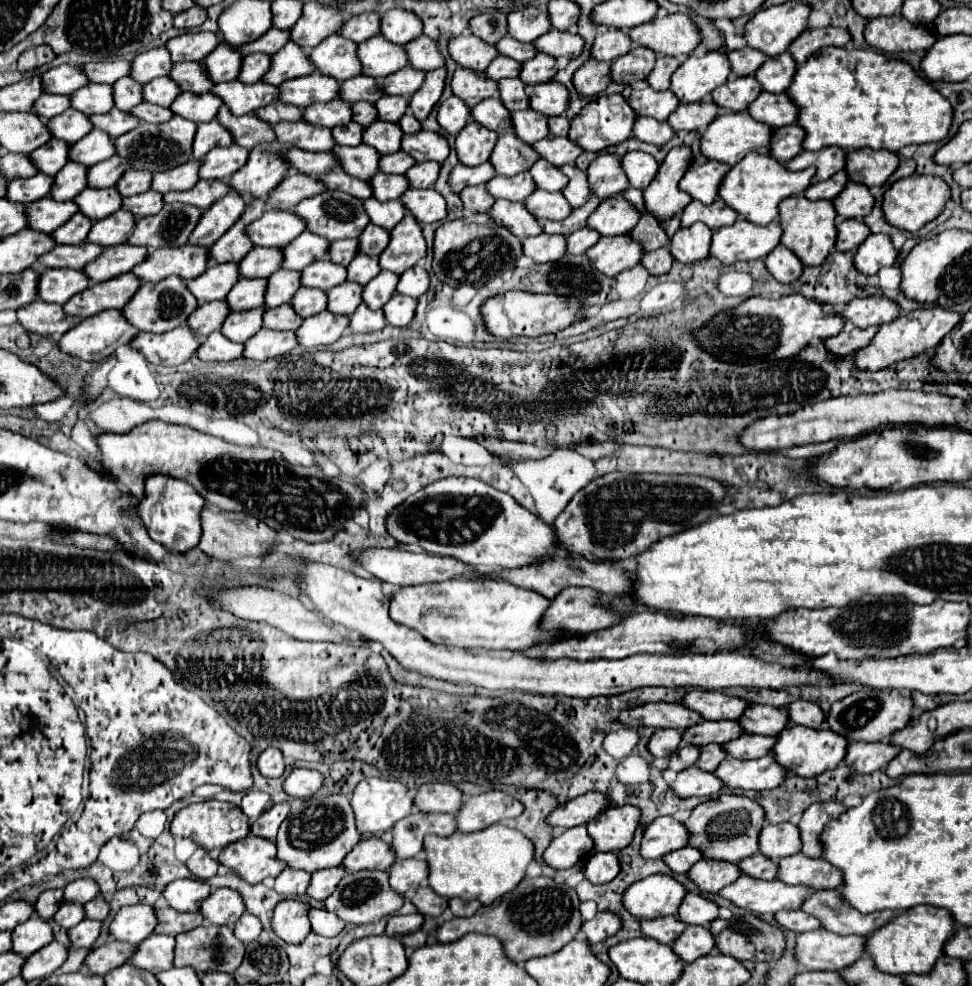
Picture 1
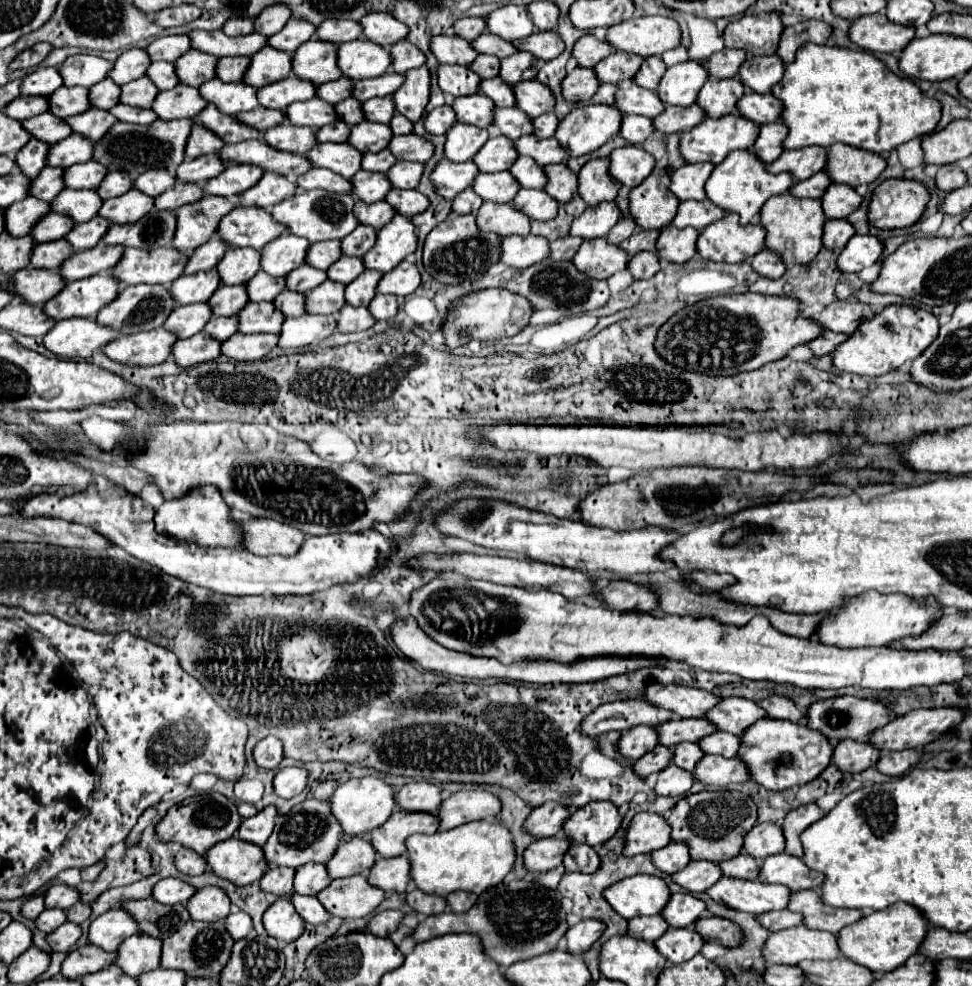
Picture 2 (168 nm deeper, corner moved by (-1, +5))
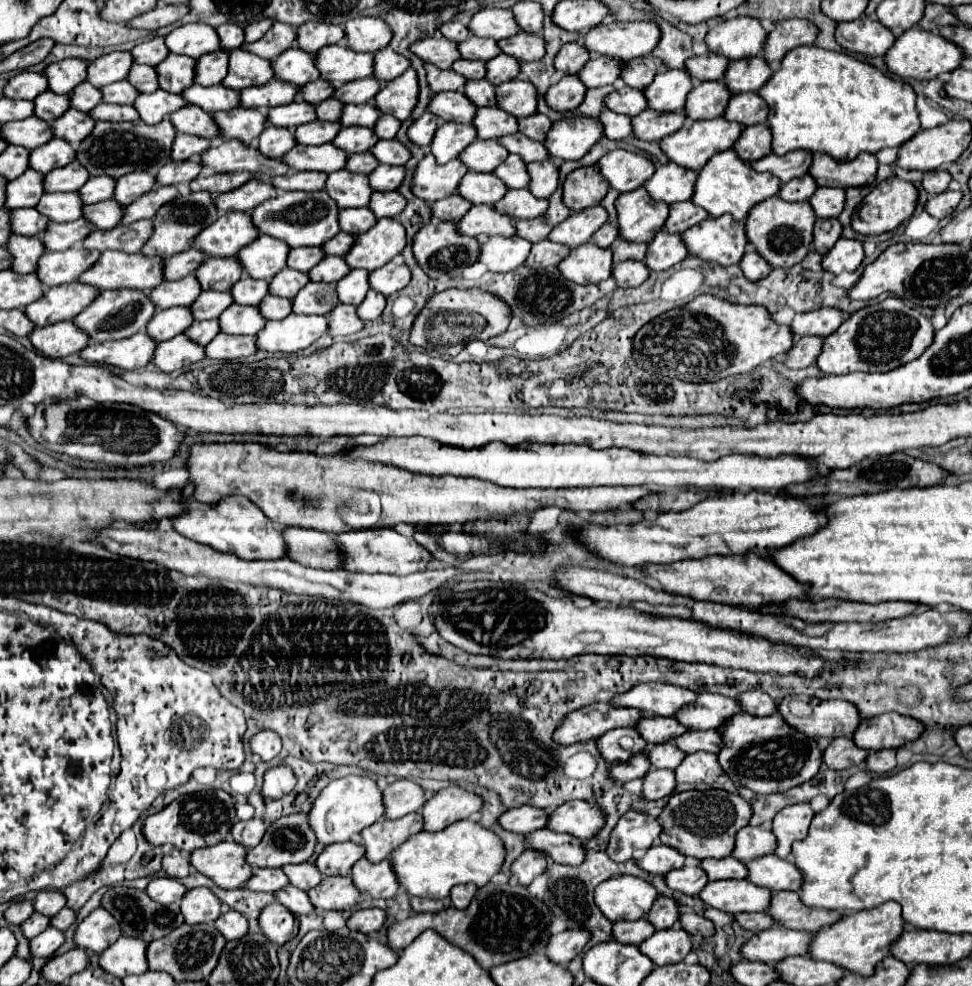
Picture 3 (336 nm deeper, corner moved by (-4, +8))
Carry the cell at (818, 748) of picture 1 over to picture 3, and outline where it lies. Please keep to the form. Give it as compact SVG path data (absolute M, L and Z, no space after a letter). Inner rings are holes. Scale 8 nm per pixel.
M736 713L716 731L722 739L722 749L718 753L722 771L732 779L734 785L748 787L760 795L782 793L790 787L802 785L810 781L822 765L822 751L818 749L816 739L804 737L800 731L786 727L778 713L770 717Z

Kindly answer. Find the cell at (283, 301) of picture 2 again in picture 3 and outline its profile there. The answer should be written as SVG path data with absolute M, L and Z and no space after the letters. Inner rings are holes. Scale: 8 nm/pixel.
M266 295L258 303L258 311L264 319L284 319L290 315L290 299L278 299L276 295Z

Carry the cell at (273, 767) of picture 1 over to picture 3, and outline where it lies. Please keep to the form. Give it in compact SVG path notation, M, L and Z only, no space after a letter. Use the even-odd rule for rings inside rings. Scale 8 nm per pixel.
M260 731L260 733L256 733L250 739L250 747L252 747L252 753L256 753L262 761L270 761L270 759L274 759L280 753L282 743L280 743L278 733L274 733L274 731Z

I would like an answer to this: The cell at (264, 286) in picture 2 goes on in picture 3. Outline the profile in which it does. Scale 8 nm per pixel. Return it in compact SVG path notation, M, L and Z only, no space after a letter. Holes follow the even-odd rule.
M242 277L232 285L230 293L234 303L238 305L258 305L268 291L266 291L266 281L254 281Z

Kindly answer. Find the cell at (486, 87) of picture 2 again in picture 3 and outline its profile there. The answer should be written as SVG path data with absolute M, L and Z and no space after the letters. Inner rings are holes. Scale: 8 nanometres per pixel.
M482 79L482 81L468 81L468 83L464 85L464 95L466 95L476 107L496 105L496 103L494 103L494 85L486 83L486 79Z

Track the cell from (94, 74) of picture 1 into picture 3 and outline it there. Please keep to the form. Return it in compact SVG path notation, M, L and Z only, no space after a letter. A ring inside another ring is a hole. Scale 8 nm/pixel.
M64 59L48 65L44 69L44 75L48 79L48 91L68 95L80 81L84 81L86 67L88 63L82 59Z

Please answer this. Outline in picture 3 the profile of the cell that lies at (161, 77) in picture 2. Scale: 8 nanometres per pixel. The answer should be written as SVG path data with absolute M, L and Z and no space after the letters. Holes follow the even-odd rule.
M134 63L126 77L130 85L140 93L154 93L158 89L158 75L154 75L154 67Z

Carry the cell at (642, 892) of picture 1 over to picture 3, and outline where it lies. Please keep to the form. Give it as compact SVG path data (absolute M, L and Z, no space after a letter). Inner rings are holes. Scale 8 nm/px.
M612 877L602 881L594 891L594 903L608 921L642 919L650 911L656 889L640 877Z

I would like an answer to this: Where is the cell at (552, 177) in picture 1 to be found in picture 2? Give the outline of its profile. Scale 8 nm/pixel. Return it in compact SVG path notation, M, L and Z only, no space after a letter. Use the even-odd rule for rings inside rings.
M519 158L511 170L509 170L523 188L545 188L547 186L547 174L543 170L543 166L539 166L533 158Z

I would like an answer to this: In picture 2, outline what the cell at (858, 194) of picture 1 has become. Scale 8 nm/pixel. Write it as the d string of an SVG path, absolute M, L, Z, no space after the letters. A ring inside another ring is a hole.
M831 184L827 188L827 194L823 194L821 202L827 218L847 218L847 216L829 216L829 214L851 214L861 206L863 198L857 194L855 188L847 184Z

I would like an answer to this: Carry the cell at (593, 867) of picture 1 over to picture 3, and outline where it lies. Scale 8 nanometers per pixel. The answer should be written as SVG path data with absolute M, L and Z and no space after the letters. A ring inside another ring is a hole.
M538 829L526 835L526 847L548 855L552 861L562 865L582 863L582 843L572 835L554 833L550 829Z

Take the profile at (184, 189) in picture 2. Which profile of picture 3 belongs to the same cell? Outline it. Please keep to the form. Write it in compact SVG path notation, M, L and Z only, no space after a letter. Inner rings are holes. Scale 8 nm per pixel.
M154 187L152 191L148 191L146 195L138 197L134 203L124 207L124 215L122 215L122 225L130 225L134 221L140 219L152 219L154 211L158 211L158 207L162 207L162 203L168 203L170 199L174 199L174 195L178 195L176 187Z

